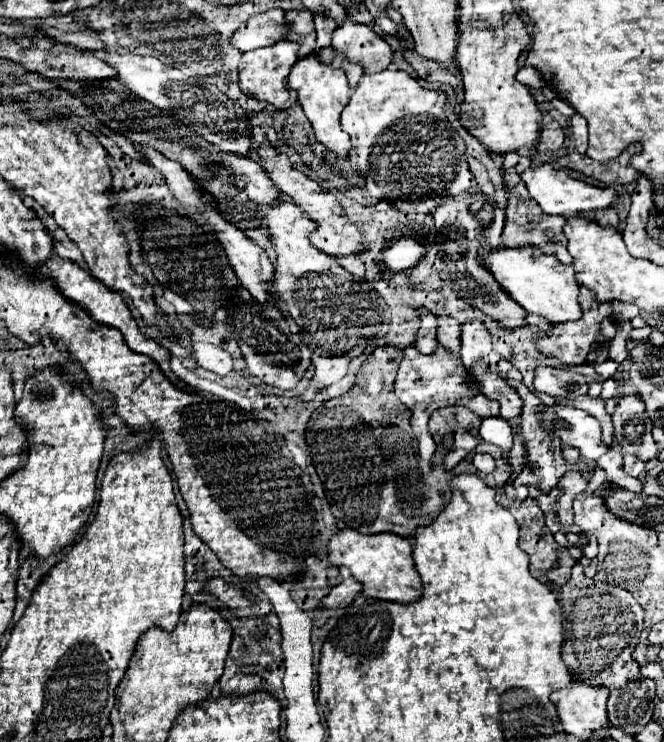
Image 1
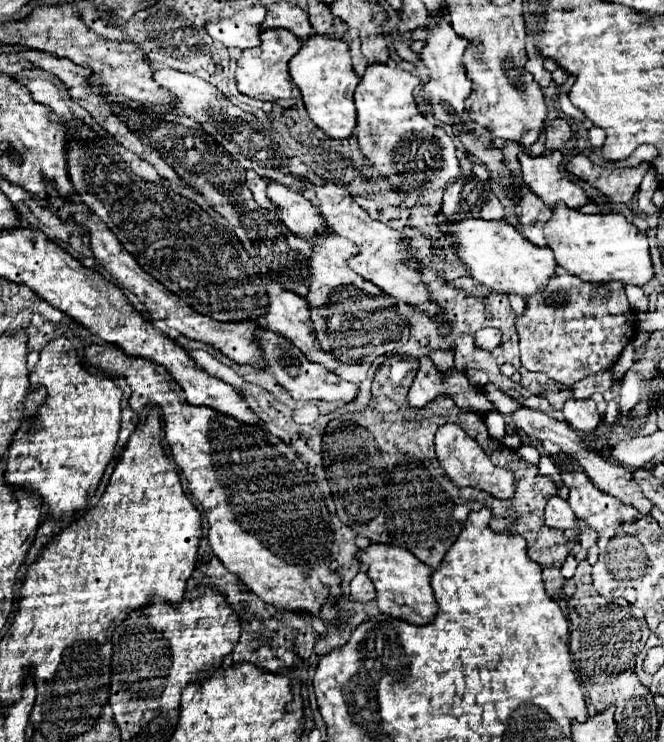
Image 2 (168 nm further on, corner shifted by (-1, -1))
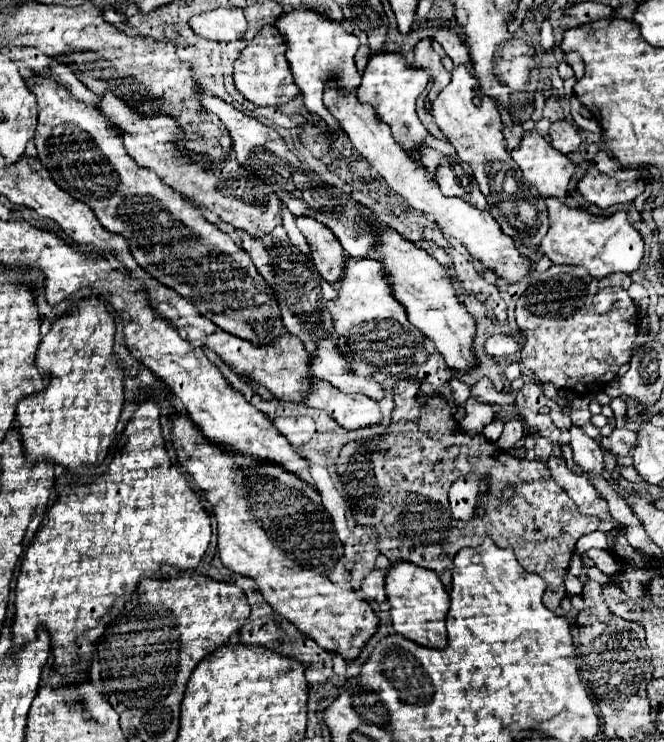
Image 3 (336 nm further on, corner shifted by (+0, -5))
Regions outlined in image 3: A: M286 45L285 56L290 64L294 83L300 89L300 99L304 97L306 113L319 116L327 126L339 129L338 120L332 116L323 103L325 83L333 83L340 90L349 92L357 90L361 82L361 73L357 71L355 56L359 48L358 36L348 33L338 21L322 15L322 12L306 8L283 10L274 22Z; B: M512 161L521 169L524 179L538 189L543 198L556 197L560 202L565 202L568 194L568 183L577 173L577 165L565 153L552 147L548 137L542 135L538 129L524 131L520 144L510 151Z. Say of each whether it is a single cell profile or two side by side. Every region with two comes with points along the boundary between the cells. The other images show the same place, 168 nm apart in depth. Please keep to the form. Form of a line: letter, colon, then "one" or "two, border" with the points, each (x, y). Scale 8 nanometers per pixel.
A: one
B: one

